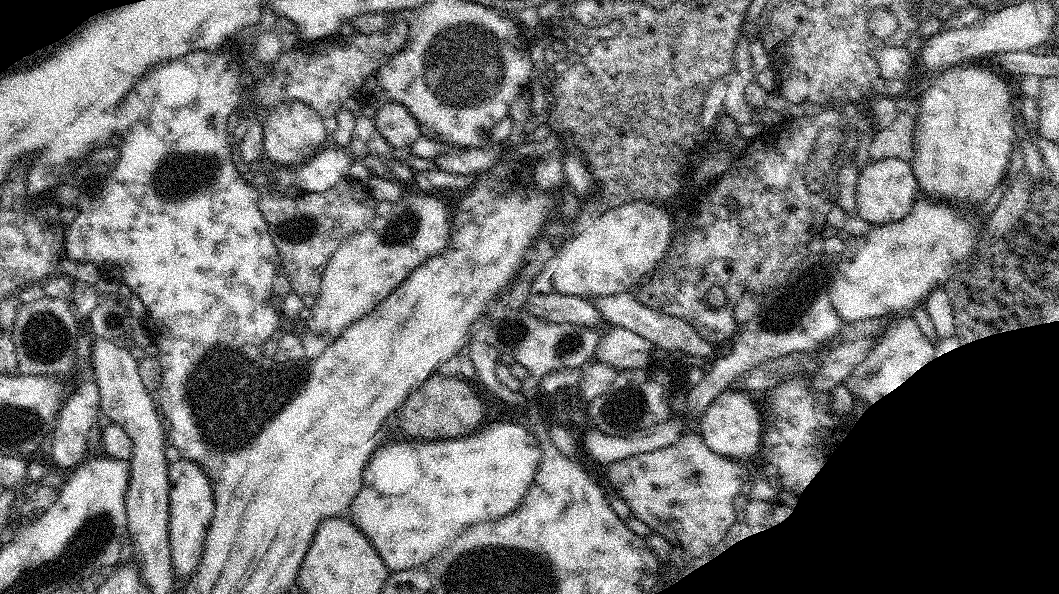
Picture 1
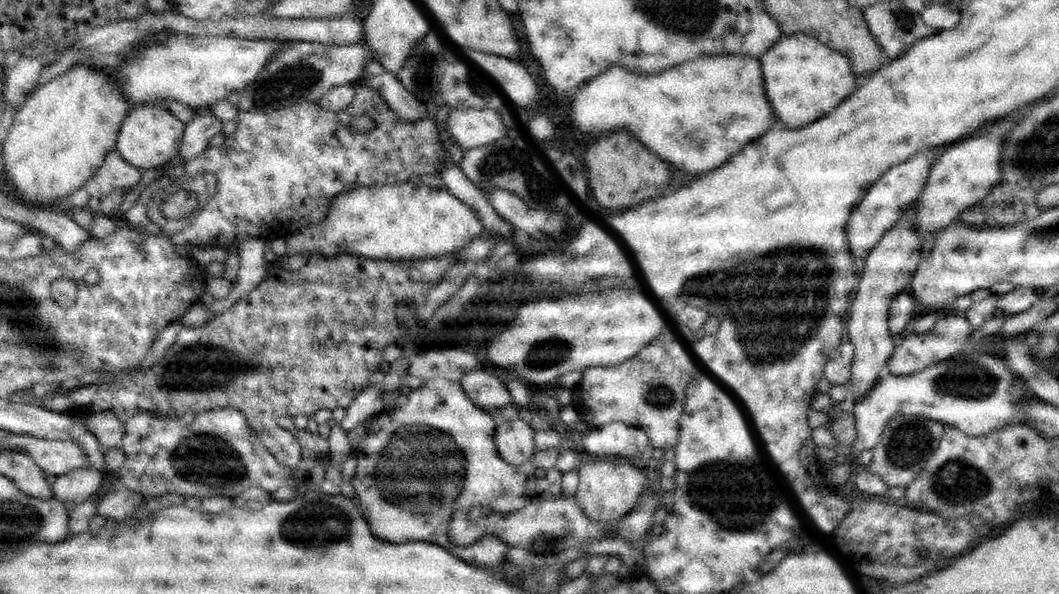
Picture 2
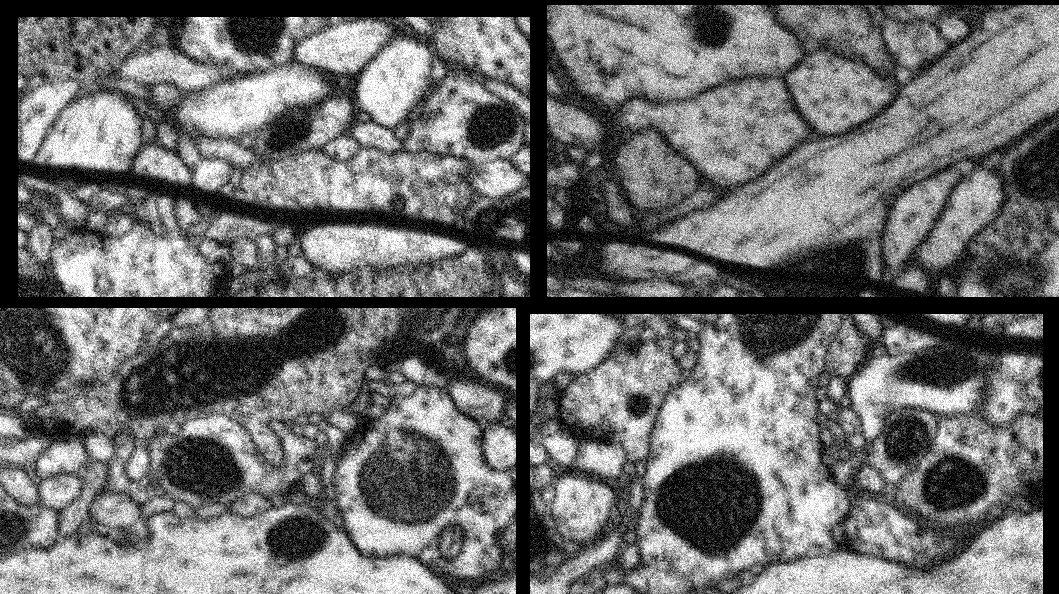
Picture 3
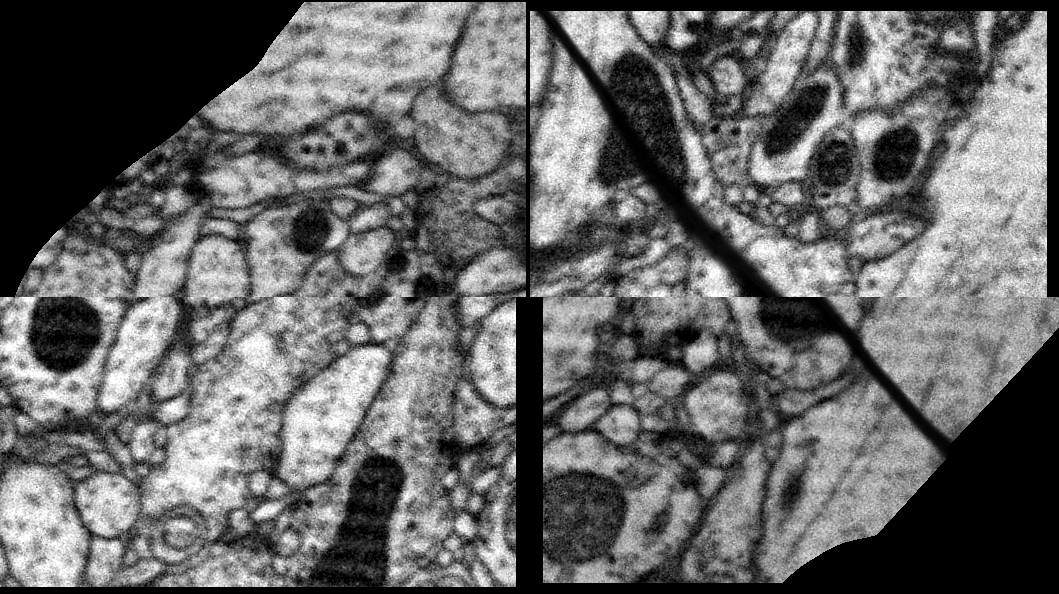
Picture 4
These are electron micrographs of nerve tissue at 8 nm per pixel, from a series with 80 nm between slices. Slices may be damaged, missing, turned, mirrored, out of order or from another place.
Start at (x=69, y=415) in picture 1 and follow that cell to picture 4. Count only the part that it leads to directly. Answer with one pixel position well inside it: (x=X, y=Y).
(x=785, y=63)

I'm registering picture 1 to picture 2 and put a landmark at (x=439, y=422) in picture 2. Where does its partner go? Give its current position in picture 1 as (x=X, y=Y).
(x=468, y=109)

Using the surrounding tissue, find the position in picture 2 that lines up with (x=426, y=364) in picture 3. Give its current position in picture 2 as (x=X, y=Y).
(x=442, y=363)

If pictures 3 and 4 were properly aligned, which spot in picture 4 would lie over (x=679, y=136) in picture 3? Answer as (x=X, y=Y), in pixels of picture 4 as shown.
(x=456, y=105)

